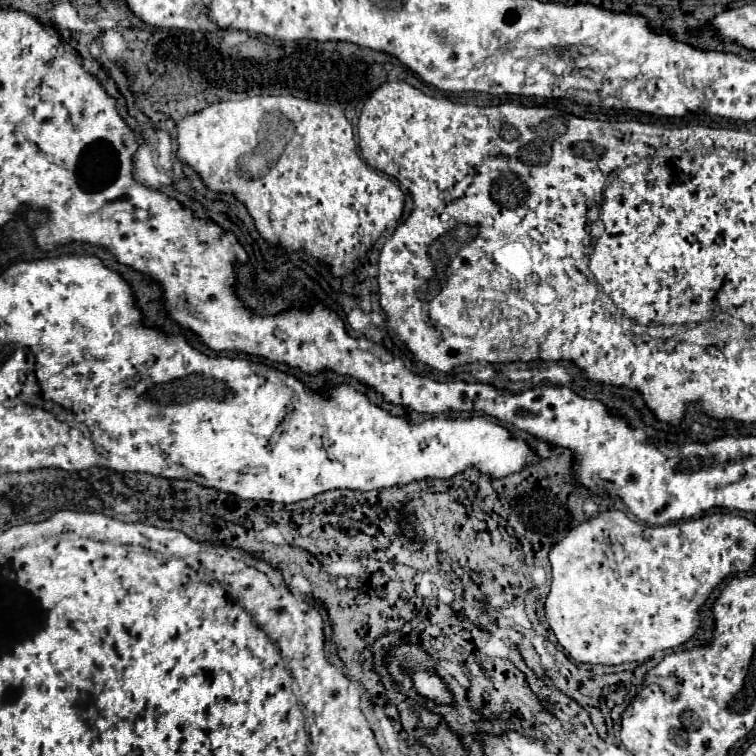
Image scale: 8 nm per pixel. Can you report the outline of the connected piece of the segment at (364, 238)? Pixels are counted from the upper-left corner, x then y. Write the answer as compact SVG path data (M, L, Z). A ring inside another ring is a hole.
M260 95L242 101L208 105L198 113L186 115L176 129L178 161L190 165L210 191L234 195L254 219L260 237L268 245L274 245L278 255L302 249L328 265L328 271L334 277L344 277L356 269L358 259L370 251L384 231L396 227L402 217L402 189L390 177L368 167L360 159L352 125L346 121L344 111L334 105L298 99L292 95Z

